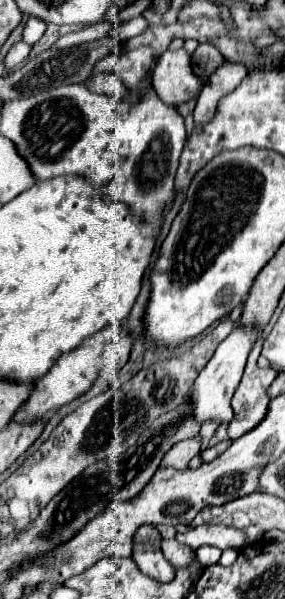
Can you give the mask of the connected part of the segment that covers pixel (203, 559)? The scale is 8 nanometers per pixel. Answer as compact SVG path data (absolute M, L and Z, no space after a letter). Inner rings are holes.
M201 546L201 548L197 548L197 562L203 568L217 564L219 562L219 556L221 556L221 550L215 548L215 546Z

